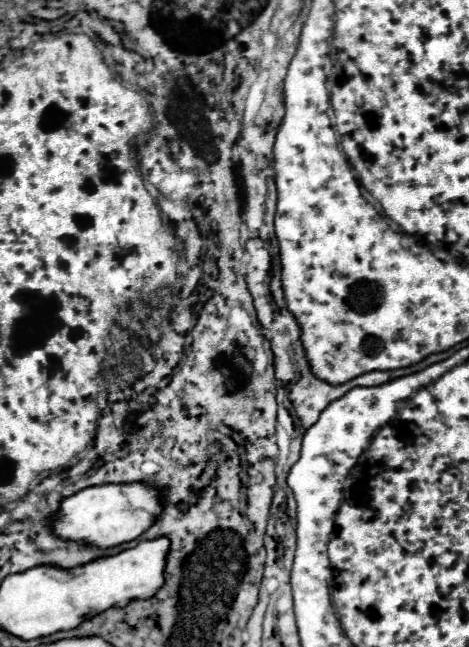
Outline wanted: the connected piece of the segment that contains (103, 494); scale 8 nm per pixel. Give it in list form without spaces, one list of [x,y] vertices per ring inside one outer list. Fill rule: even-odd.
[[[102,484],[84,488],[68,498],[62,498],[54,518],[50,520],[52,534],[64,542],[92,544],[96,548],[114,548],[136,540],[160,514],[160,492],[146,484]]]

